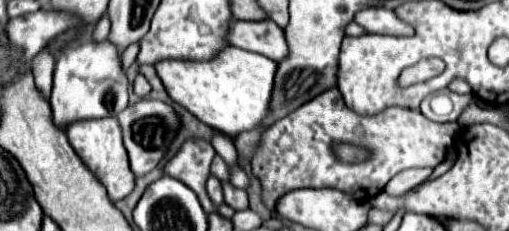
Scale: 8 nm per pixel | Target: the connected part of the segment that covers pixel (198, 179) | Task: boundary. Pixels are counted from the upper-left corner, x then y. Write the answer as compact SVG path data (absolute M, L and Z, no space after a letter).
M188 139L182 145L182 149L166 165L166 175L176 177L184 185L190 185L190 189L194 189L194 193L198 195L206 213L214 211L212 201L204 189L212 157L214 157L212 145L208 145L200 139Z

